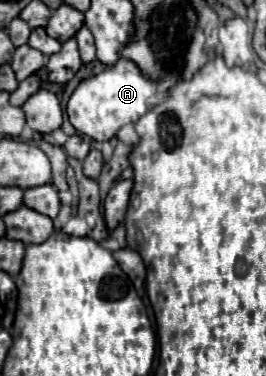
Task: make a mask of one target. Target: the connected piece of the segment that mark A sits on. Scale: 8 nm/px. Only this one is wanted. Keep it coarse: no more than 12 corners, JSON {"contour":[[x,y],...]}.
{"contour":[[134,61],[84,79],[66,111],[110,141],[150,109],[156,81]]}

